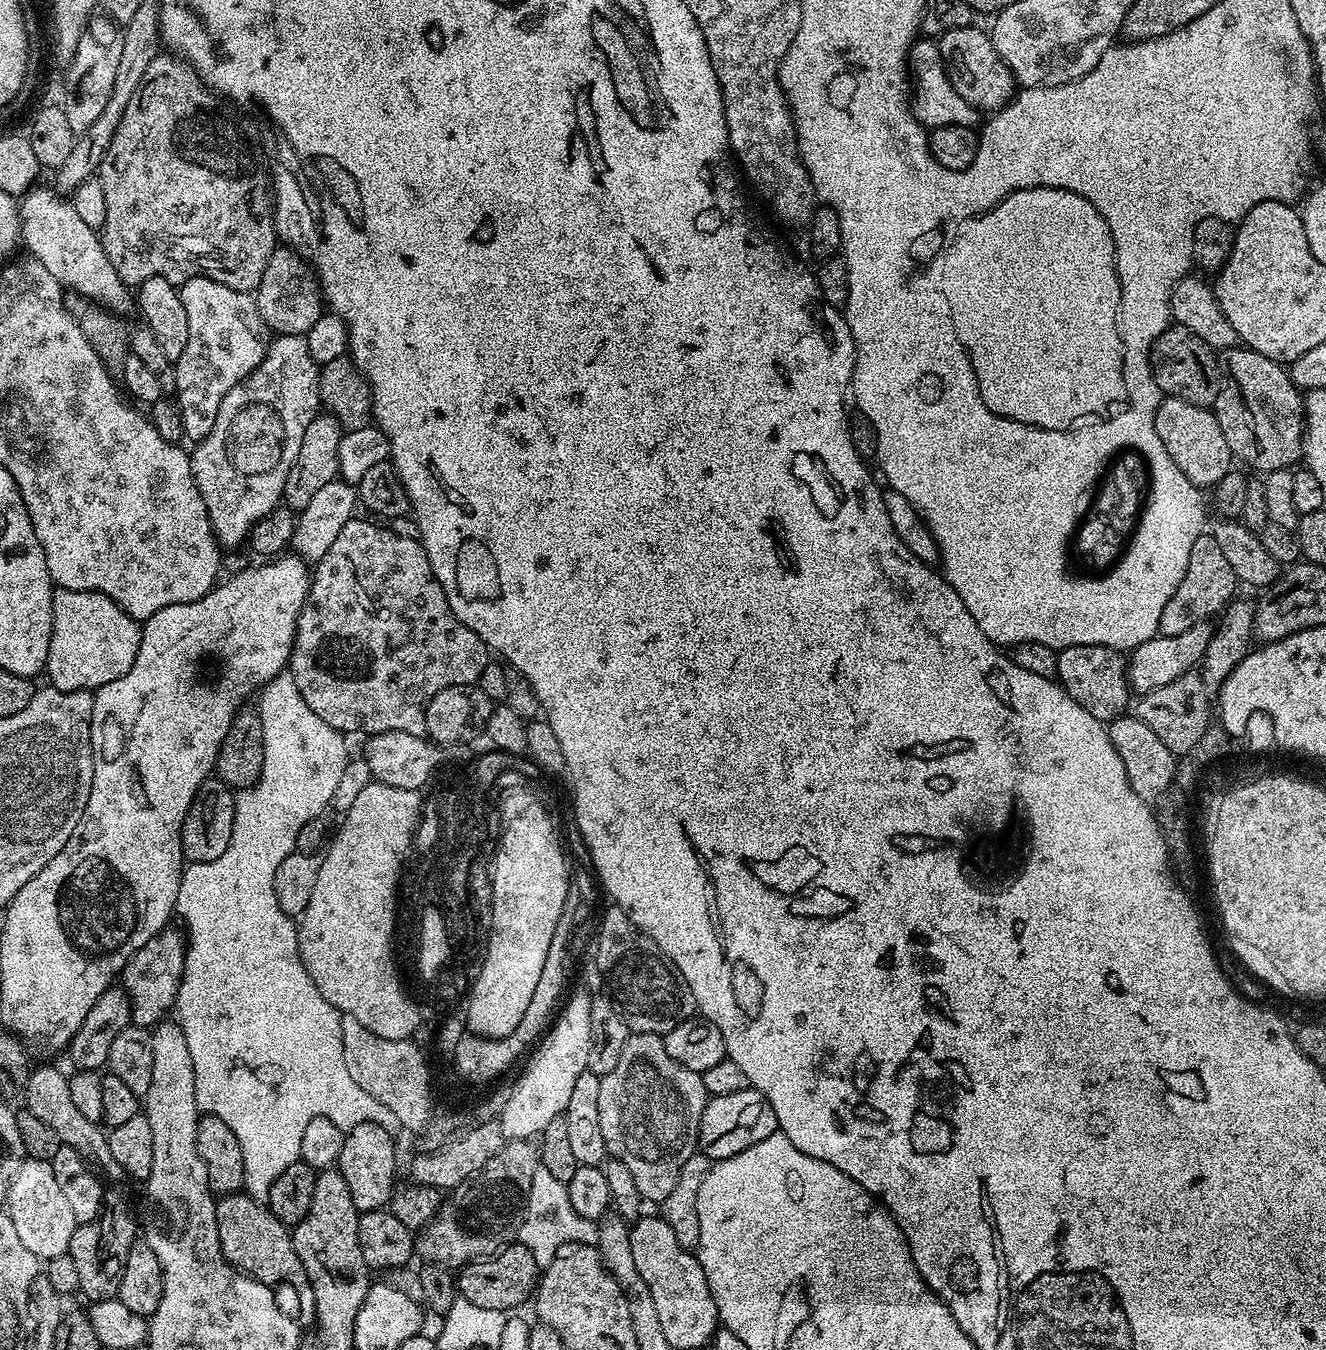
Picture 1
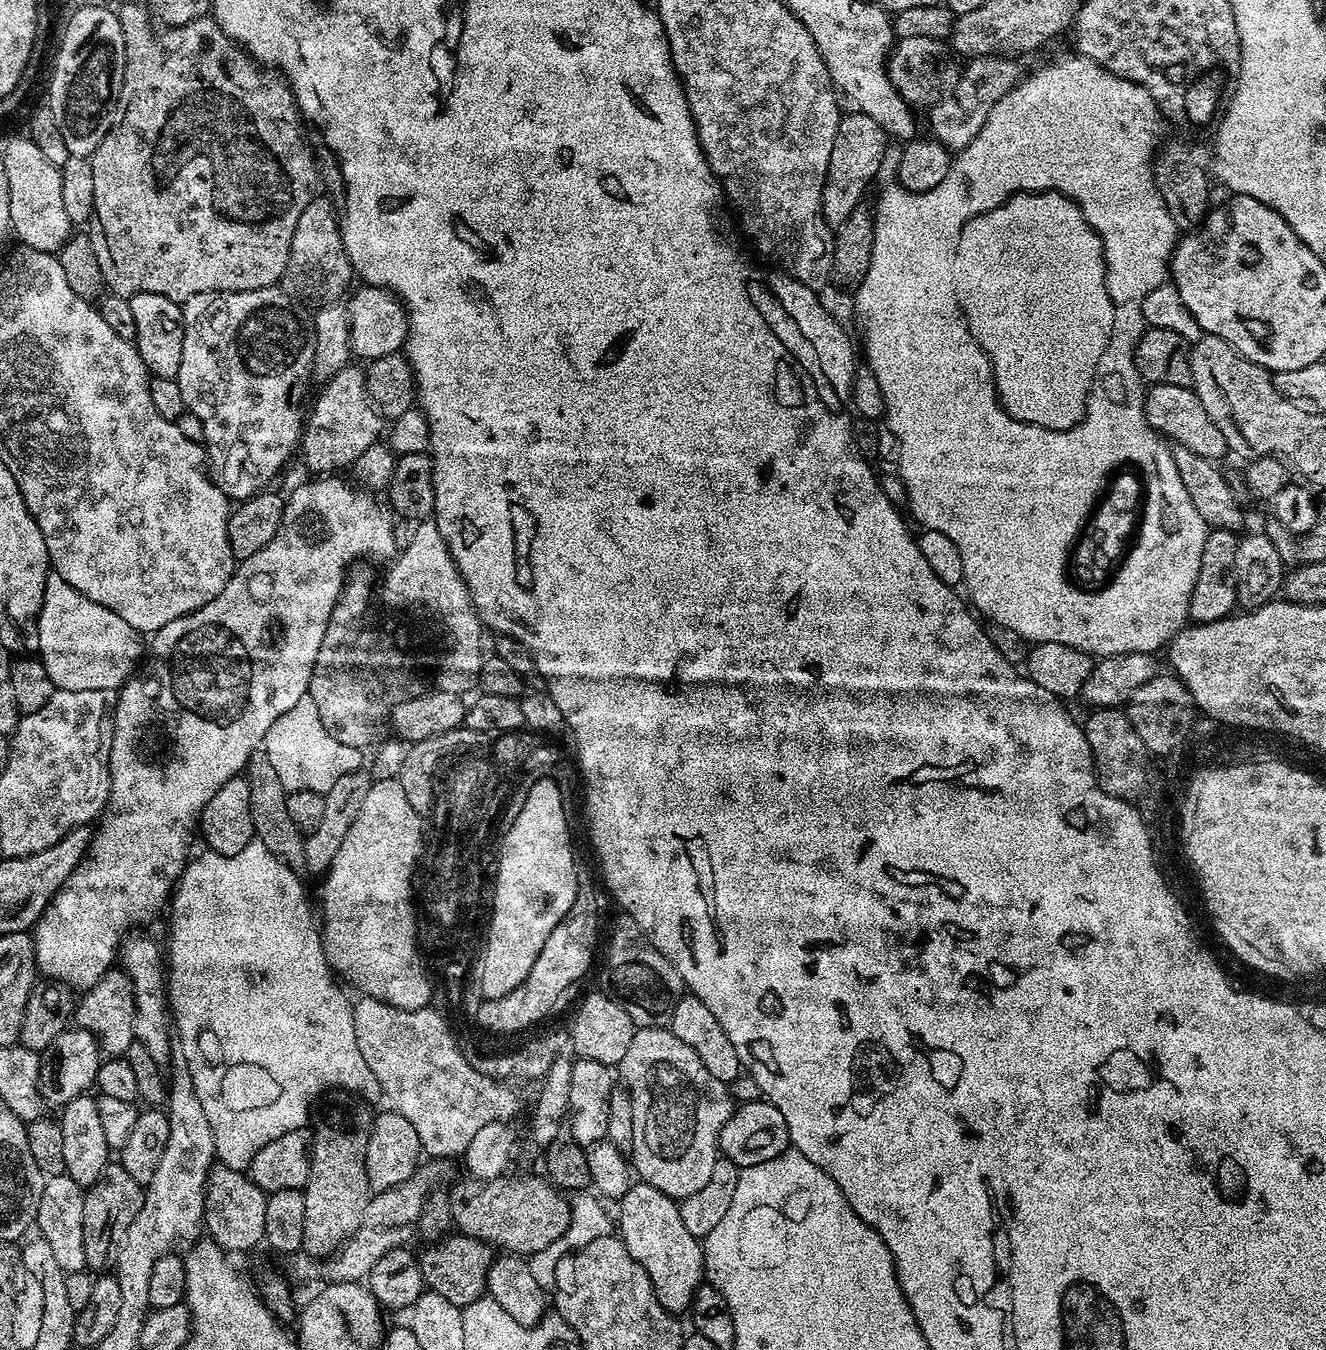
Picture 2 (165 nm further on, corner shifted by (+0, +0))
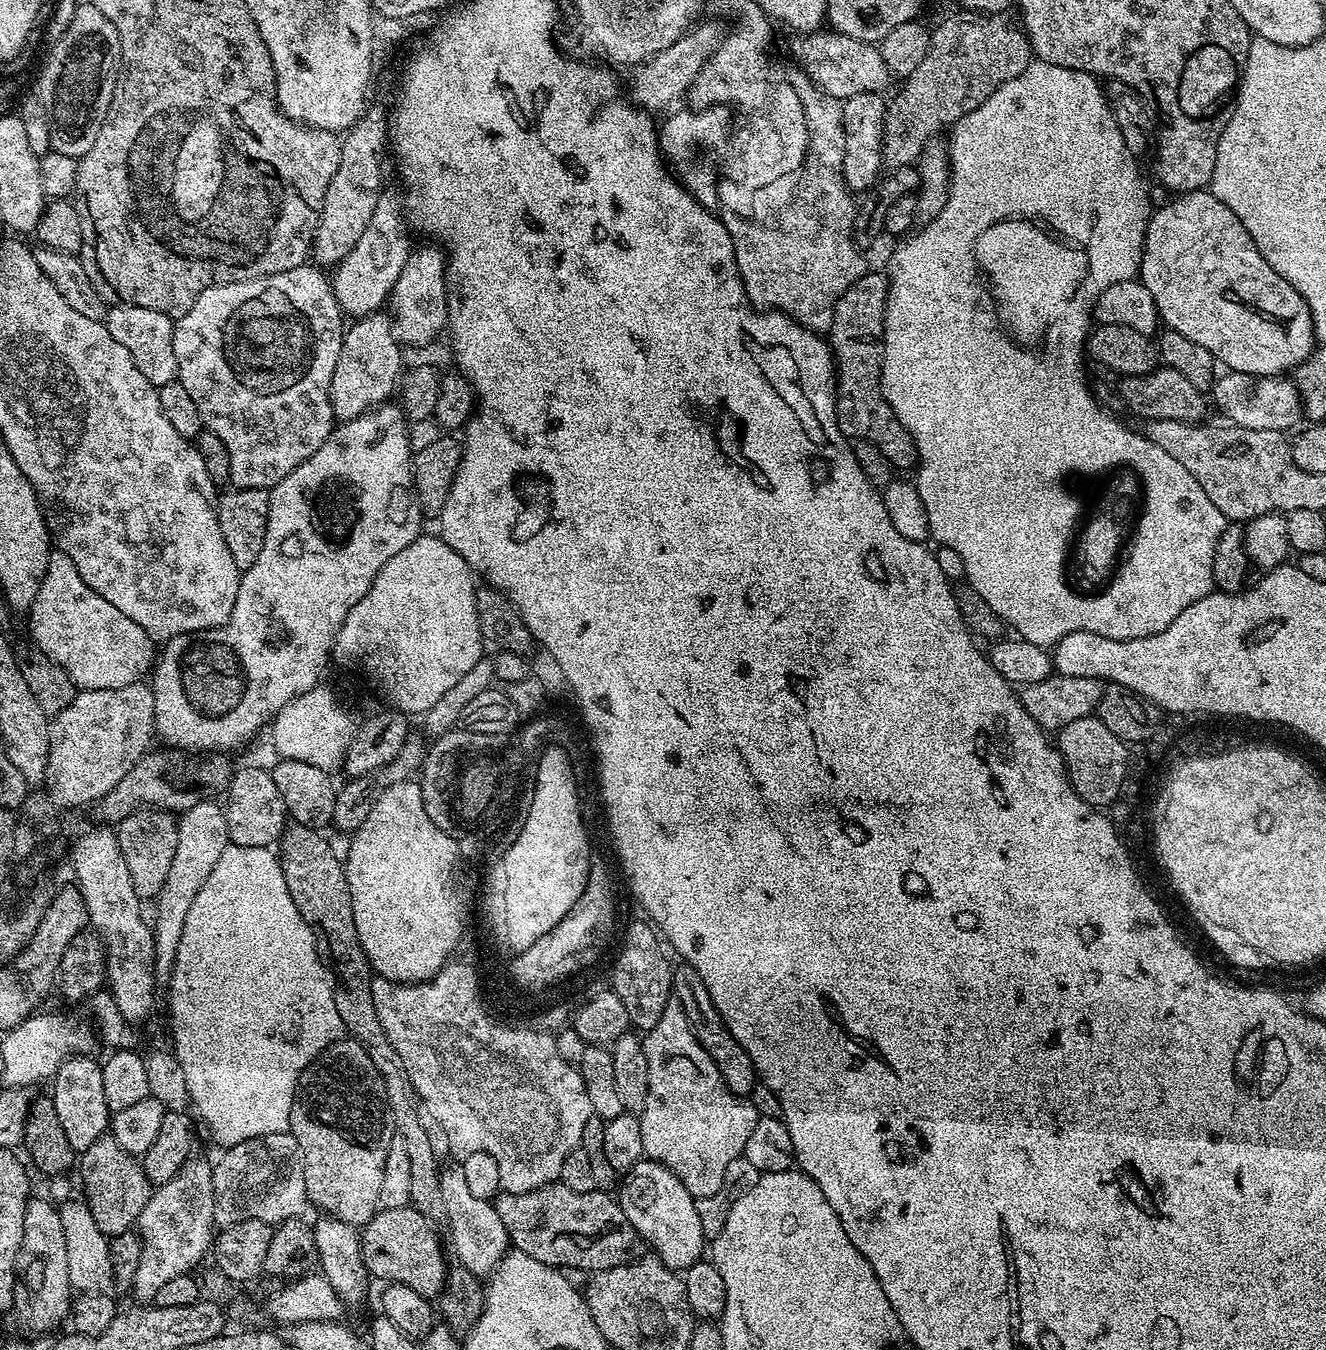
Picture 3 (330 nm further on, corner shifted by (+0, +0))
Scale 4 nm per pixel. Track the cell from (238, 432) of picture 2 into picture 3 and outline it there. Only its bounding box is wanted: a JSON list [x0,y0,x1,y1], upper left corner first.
[174,262,346,490]

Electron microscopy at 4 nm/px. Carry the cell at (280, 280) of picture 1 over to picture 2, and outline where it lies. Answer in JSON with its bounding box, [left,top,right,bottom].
[282,195,354,304]

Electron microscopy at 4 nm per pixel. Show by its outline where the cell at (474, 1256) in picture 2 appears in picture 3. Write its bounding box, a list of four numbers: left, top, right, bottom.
[360,1208,449,1297]

